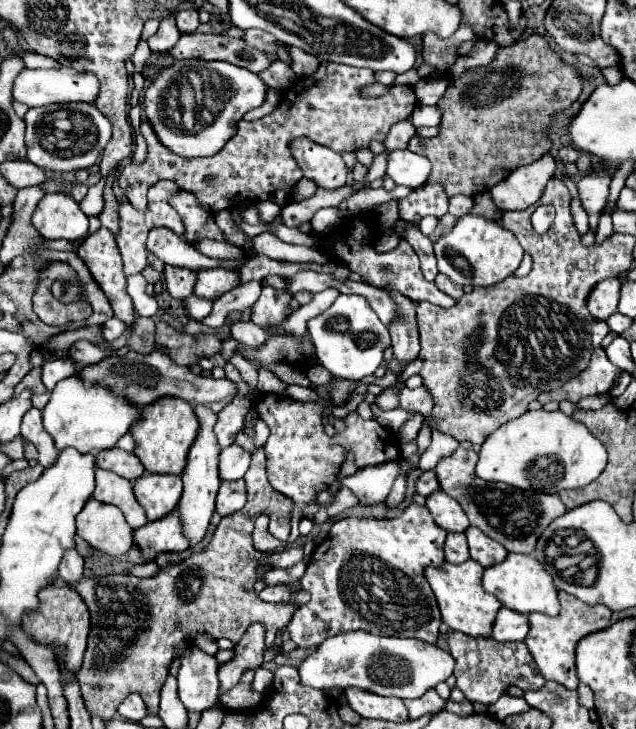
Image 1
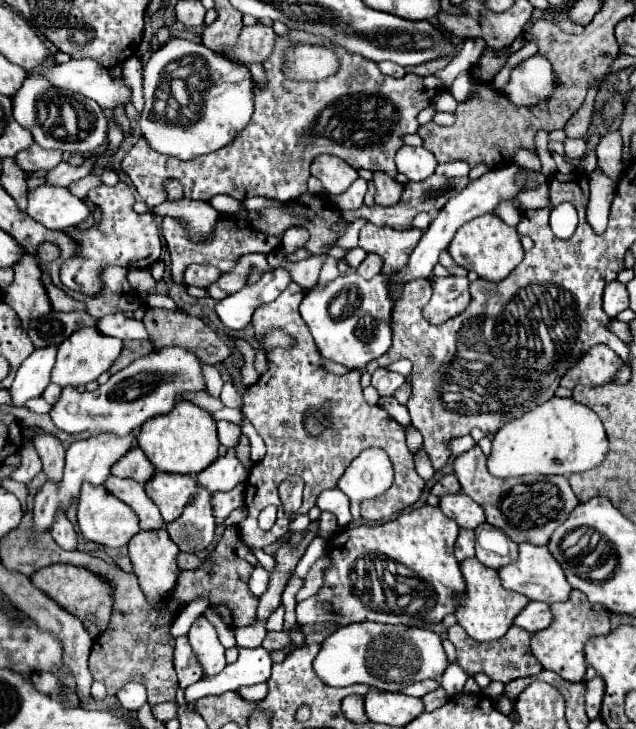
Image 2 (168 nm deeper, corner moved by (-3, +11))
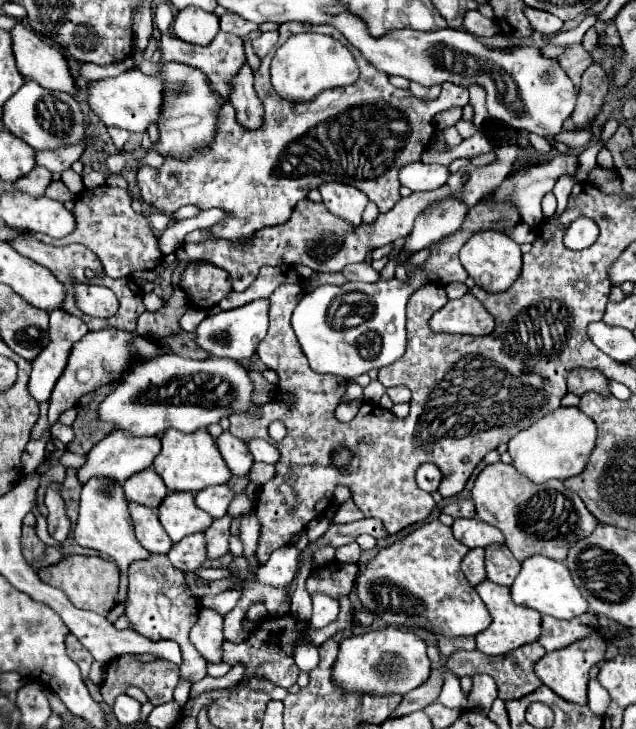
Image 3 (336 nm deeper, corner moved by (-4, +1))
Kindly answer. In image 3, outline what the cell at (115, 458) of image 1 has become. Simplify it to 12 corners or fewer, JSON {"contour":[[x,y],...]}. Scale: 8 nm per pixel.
{"contour":[[154,469],[126,479],[134,503],[158,509],[168,489]]}

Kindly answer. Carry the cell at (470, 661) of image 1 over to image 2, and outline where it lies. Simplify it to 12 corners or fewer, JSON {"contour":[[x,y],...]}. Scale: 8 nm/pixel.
{"contour":[[449,627],[457,663],[471,677],[509,683],[543,671],[529,633],[511,627],[501,639],[473,641]]}

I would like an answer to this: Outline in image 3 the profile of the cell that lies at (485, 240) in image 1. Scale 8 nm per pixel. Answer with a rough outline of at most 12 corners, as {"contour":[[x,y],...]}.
{"contour":[[480,231],[460,249],[478,287],[506,291],[522,267],[520,245]]}

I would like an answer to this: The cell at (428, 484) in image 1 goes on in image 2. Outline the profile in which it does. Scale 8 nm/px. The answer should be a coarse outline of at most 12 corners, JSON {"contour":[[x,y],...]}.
{"contour":[[443,475],[431,493],[443,497],[461,489],[455,475]]}

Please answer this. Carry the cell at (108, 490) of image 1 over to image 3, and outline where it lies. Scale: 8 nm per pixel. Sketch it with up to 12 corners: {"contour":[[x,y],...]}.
{"contour":[[130,503],[140,545],[156,555],[172,549],[172,539],[156,511]]}

